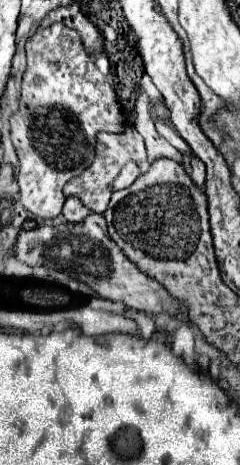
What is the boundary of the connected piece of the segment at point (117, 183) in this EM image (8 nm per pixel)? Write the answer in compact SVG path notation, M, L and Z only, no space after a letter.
M129 162L121 169L120 173L113 181L111 185L112 191L118 191L130 186L138 177L140 177L140 174L142 174L142 172L137 164Z

